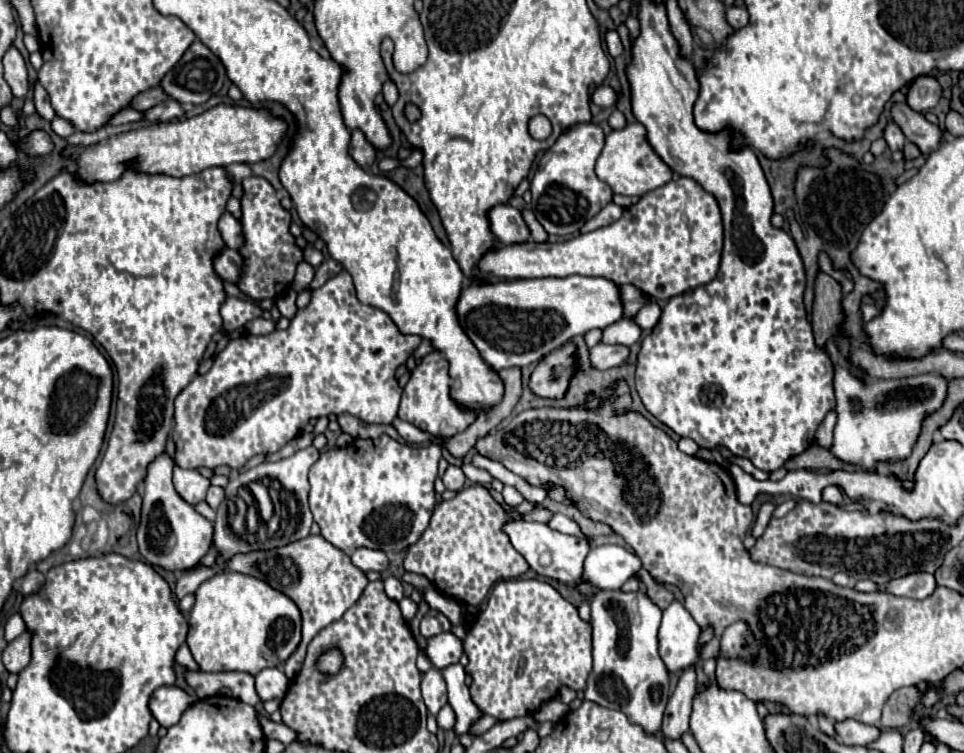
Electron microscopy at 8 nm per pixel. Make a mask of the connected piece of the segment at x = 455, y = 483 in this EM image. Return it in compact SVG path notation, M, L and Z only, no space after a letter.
M449 464L449 468L445 470L443 474L443 484L447 490L461 490L463 484L465 484L465 474L459 466L453 466Z

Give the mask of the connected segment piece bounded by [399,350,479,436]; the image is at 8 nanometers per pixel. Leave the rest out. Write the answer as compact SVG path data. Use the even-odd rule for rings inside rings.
M439 350L429 352L411 372L411 378L401 396L399 418L437 436L455 436L471 426L477 420L477 414L477 410L465 410L453 402L449 394L449 362L445 362L445 356Z

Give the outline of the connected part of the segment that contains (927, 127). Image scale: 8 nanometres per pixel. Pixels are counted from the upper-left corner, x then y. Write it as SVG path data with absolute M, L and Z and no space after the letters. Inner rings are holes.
M897 102L891 106L891 118L903 130L907 140L917 144L921 152L933 152L939 146L939 126L927 122L921 112L915 112L905 102Z

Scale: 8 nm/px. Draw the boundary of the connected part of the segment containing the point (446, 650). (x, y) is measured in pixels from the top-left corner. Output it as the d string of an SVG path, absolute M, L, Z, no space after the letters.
M443 632L427 638L427 646L423 648L423 654L435 668L443 670L445 666L459 662L459 658L463 656L463 644L451 632Z

